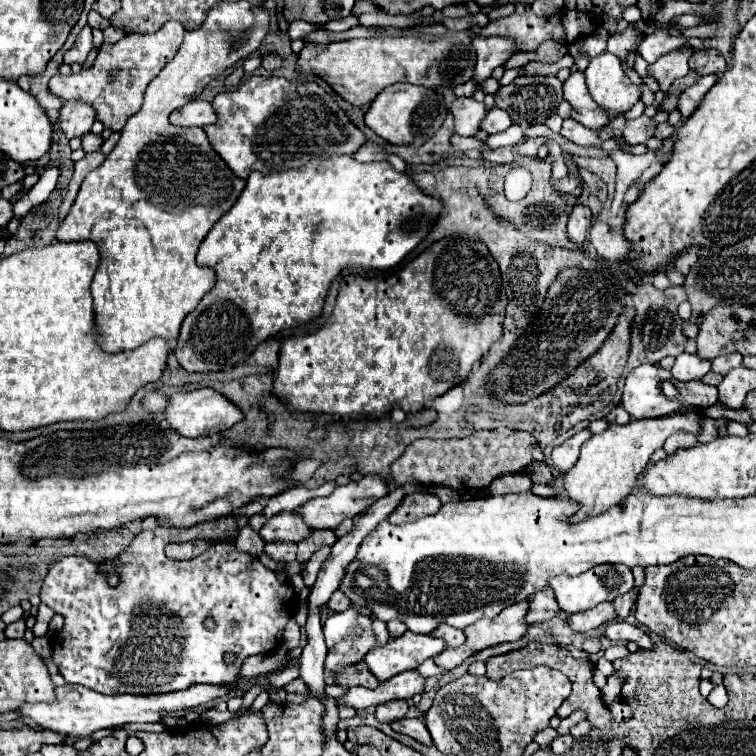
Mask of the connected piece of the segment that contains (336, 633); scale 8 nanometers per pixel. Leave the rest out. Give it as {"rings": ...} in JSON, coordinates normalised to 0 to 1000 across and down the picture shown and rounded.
{"rings":[[[467,802],[459,804],[456,810],[435,812],[435,817],[427,825],[427,839],[430,839],[433,857],[440,857],[451,847],[456,847],[464,836],[472,833],[472,815],[478,815],[478,810],[470,807]]]}

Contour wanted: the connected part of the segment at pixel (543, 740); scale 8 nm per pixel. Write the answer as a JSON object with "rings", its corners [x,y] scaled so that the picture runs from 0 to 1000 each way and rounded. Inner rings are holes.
{"rings":[[[721,963],[721,966],[710,968],[708,981],[710,981],[716,989],[726,989],[734,976],[737,976],[737,966],[734,966],[734,963]]]}

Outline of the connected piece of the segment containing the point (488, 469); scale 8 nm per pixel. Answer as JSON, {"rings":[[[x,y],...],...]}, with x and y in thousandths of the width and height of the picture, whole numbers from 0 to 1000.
{"rings":[[[634,569],[618,579],[594,582],[549,582],[533,603],[517,614],[517,635],[525,643],[538,638],[557,643],[591,643],[604,651],[644,646],[657,630],[692,624],[705,608],[718,611],[718,598],[700,571],[681,569],[676,574],[655,569]]]}

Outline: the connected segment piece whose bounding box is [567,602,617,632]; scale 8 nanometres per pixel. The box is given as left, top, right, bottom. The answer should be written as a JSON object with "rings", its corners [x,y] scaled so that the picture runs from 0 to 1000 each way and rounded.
{"rings":[[[798,796],[798,799],[787,802],[787,804],[782,804],[782,807],[755,812],[750,823],[753,823],[753,828],[761,836],[779,836],[779,833],[792,831],[800,823],[808,823],[813,815],[816,815],[816,810],[813,810],[811,799],[808,796]]]}

